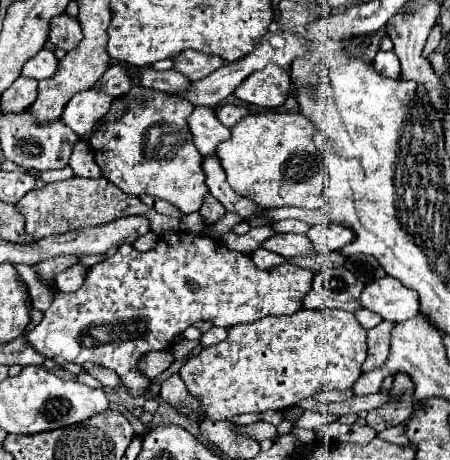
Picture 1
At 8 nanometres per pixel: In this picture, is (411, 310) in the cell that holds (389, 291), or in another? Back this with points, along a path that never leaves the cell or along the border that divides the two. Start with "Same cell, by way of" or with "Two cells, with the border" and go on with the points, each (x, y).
Same cell, by way of (399, 295)

